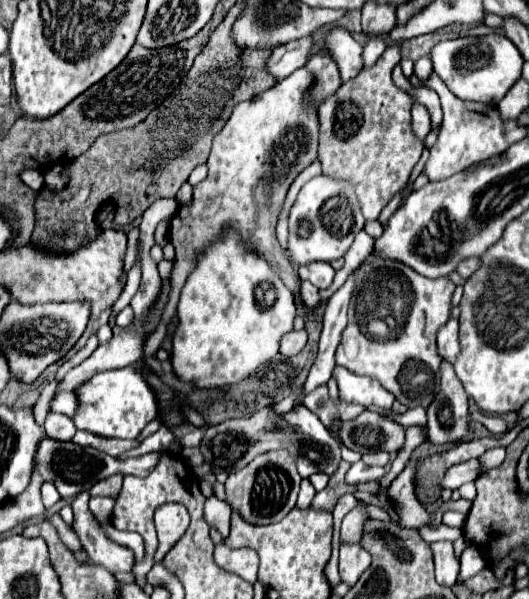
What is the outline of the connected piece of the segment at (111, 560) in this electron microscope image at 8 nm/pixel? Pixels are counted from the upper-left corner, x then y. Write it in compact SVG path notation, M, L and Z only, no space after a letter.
M85 491L77 495L73 501L73 527L81 539L81 545L89 553L89 561L105 567L111 573L129 573L135 565L133 551L105 537L105 533L95 525L95 517L89 513L89 499L91 495Z

